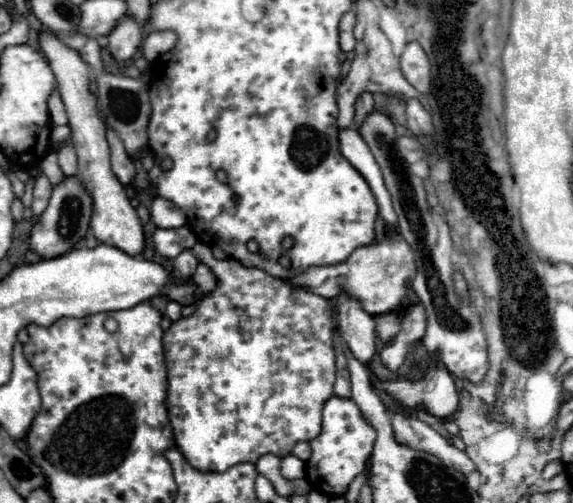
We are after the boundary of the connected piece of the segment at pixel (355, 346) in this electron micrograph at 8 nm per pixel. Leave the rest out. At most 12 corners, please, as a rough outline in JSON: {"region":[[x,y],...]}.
{"region":[[339,296],[337,324],[349,352],[369,366],[375,318]]}

